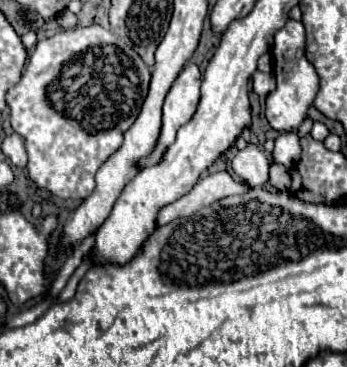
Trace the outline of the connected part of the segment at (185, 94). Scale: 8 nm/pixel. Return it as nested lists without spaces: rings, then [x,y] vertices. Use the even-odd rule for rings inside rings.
[[[195,64],[185,66],[177,80],[173,82],[165,104],[163,104],[163,126],[161,126],[161,134],[159,140],[155,144],[155,148],[151,150],[149,156],[141,158],[137,162],[137,168],[145,168],[145,166],[153,166],[157,162],[161,162],[161,154],[165,154],[165,150],[173,144],[173,138],[177,134],[177,130],[189,122],[189,118],[193,118],[197,104],[199,104],[199,86],[201,86],[201,72]]]

